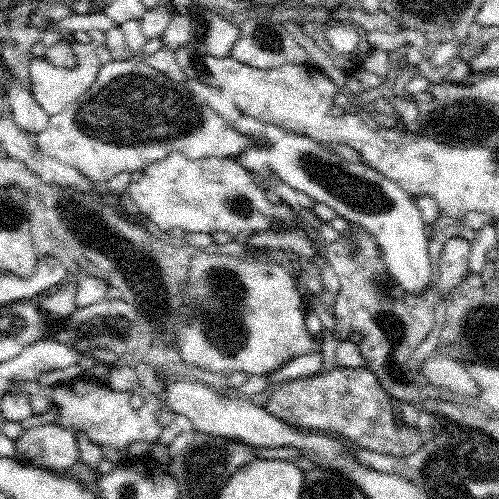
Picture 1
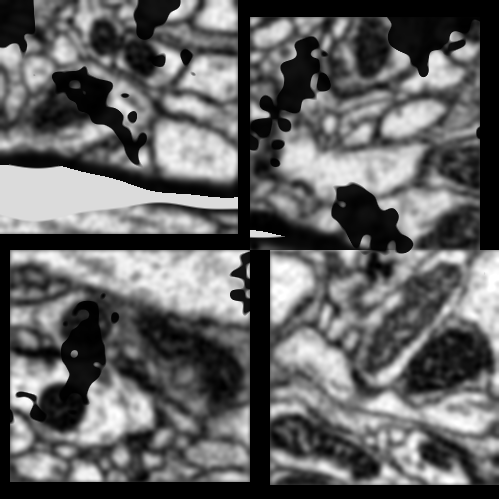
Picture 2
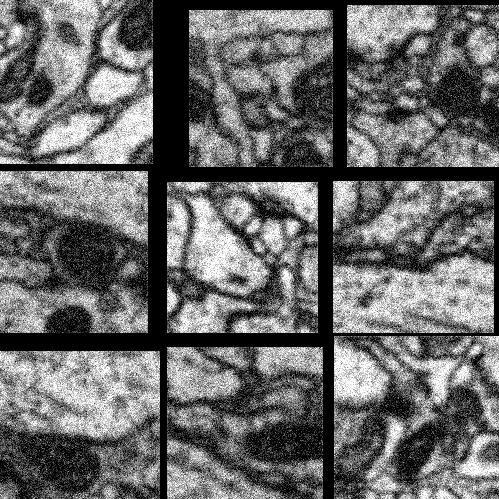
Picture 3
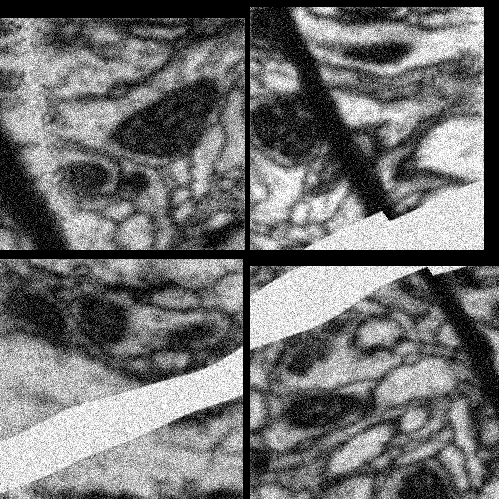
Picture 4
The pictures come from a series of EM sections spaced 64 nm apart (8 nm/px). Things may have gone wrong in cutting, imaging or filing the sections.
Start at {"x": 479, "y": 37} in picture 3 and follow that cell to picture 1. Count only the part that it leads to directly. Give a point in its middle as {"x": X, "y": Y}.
{"x": 153, "y": 24}

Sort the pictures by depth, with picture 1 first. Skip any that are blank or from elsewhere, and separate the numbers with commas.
1, 4, 2, 3

